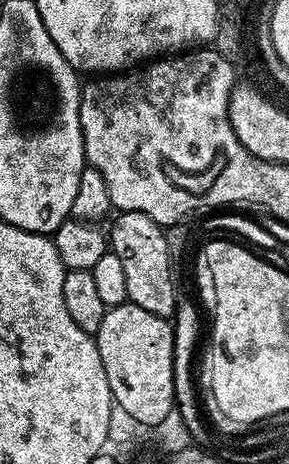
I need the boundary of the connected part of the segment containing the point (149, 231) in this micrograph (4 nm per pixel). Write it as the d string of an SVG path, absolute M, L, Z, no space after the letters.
M120 212L115 216L117 218L116 223L112 226L112 234L110 230L110 250L111 253L118 256L118 260L122 260L122 273L126 275L128 301L134 303L138 308L146 308L146 312L154 312L154 316L171 319L176 313L178 295L176 295L176 286L172 283L174 258L167 250L165 227L150 220L150 216L142 212Z

